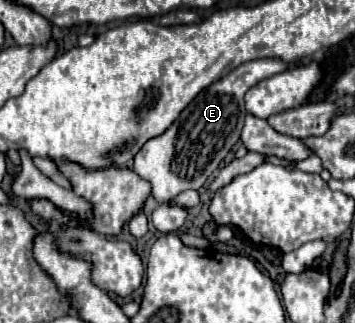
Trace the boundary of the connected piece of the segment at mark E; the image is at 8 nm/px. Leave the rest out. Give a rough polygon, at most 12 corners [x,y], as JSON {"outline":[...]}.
{"outline":[[246,61],[134,157],[150,195],[200,189],[240,139],[244,93],[302,63]]}

